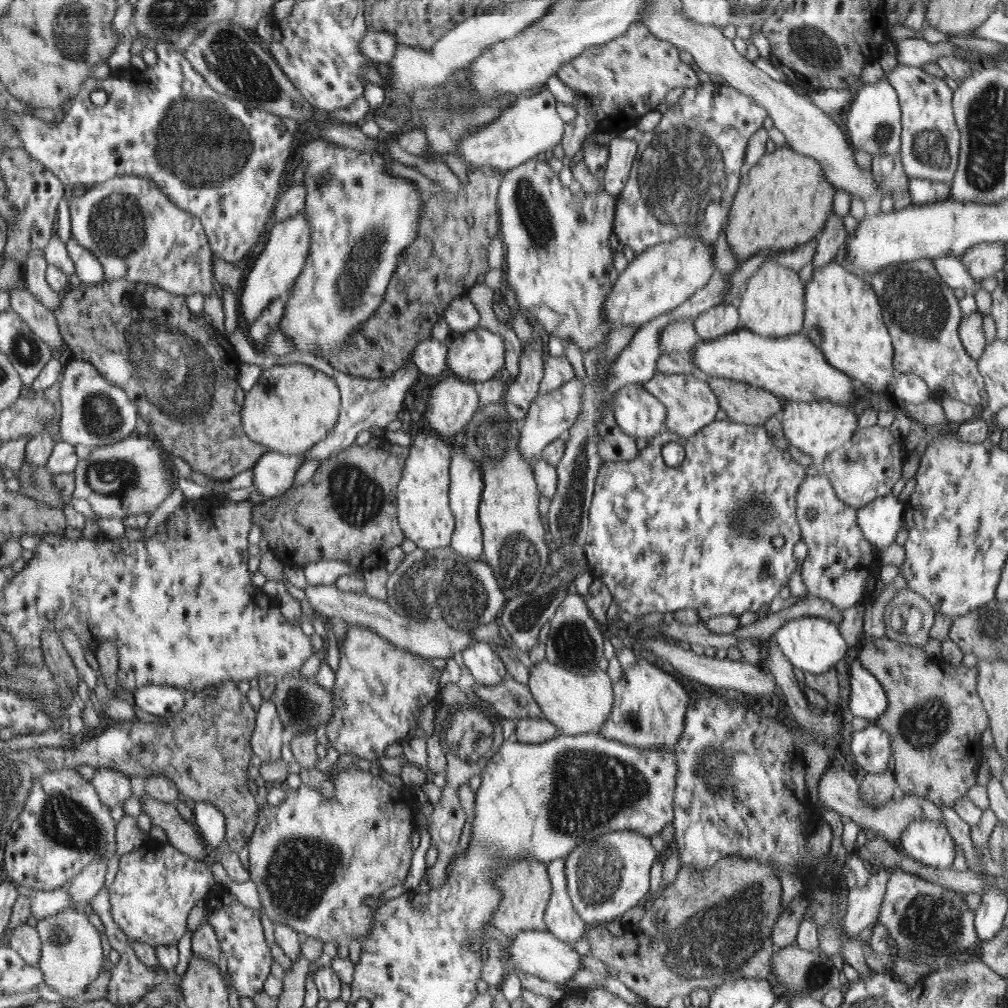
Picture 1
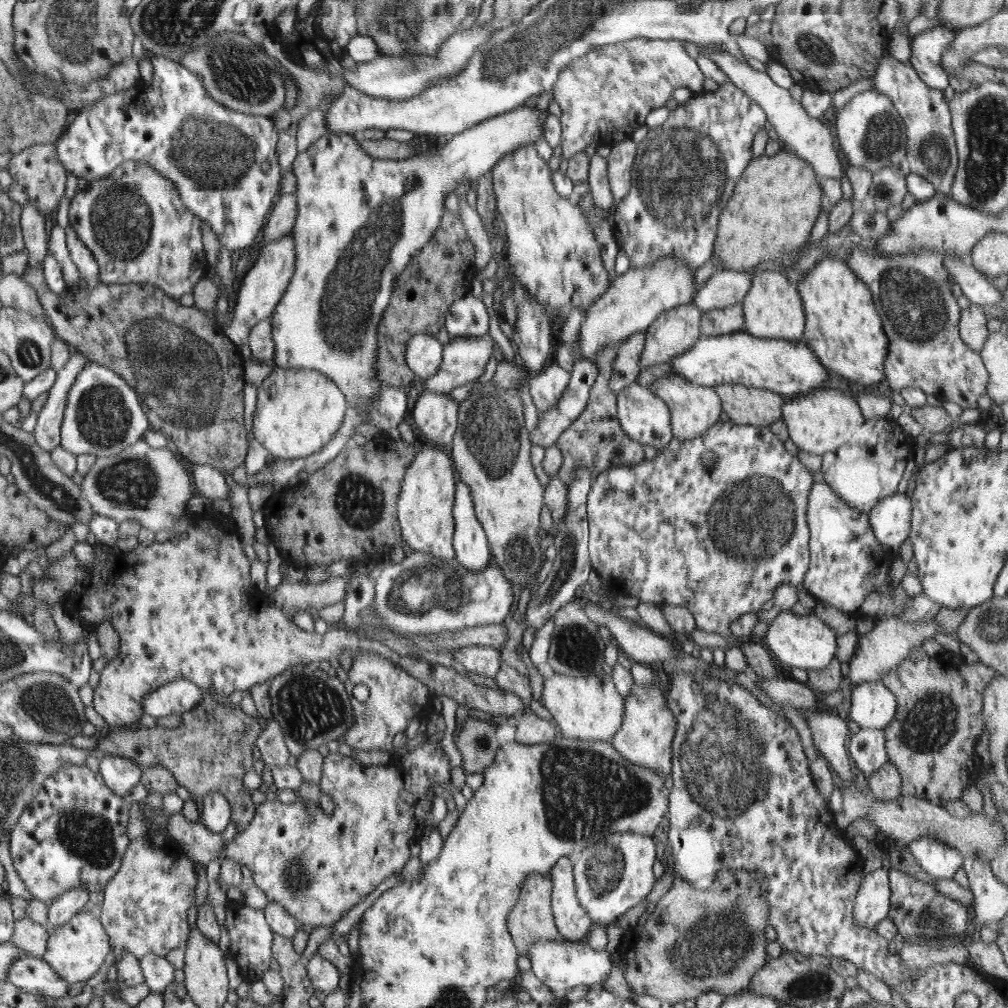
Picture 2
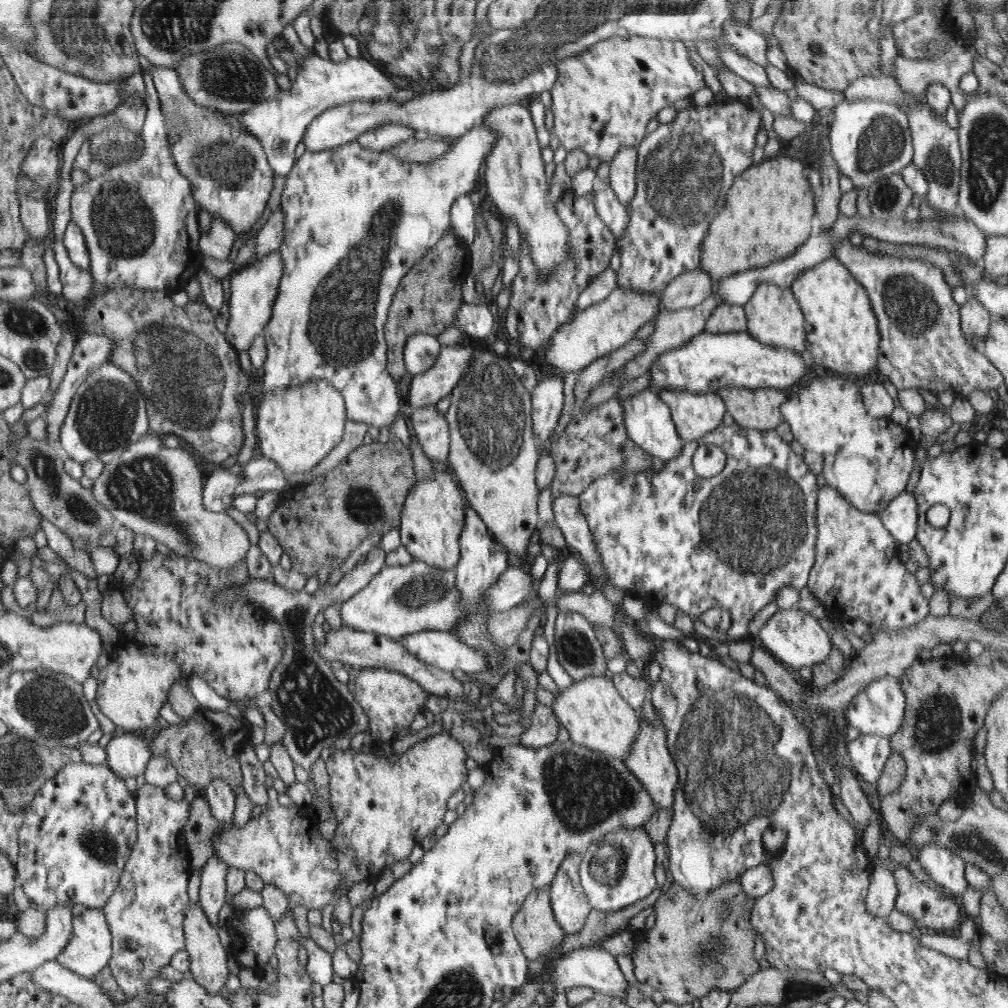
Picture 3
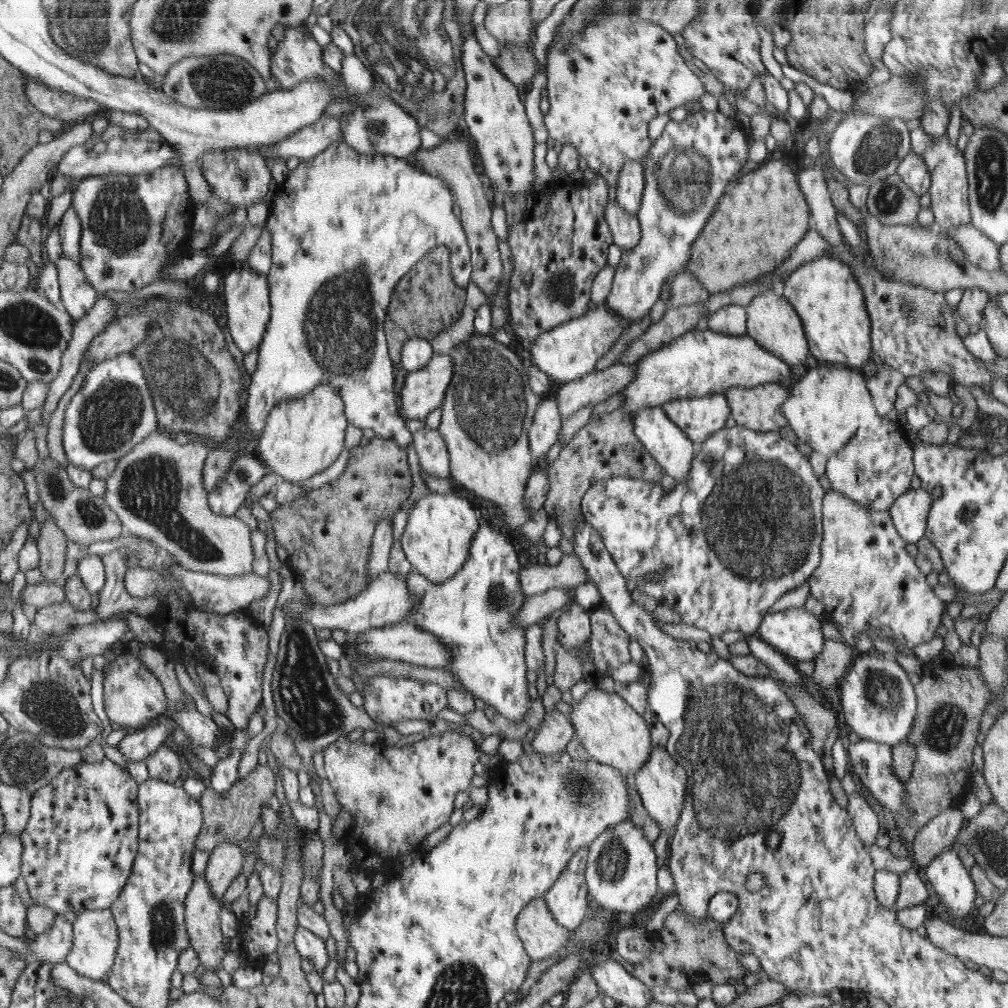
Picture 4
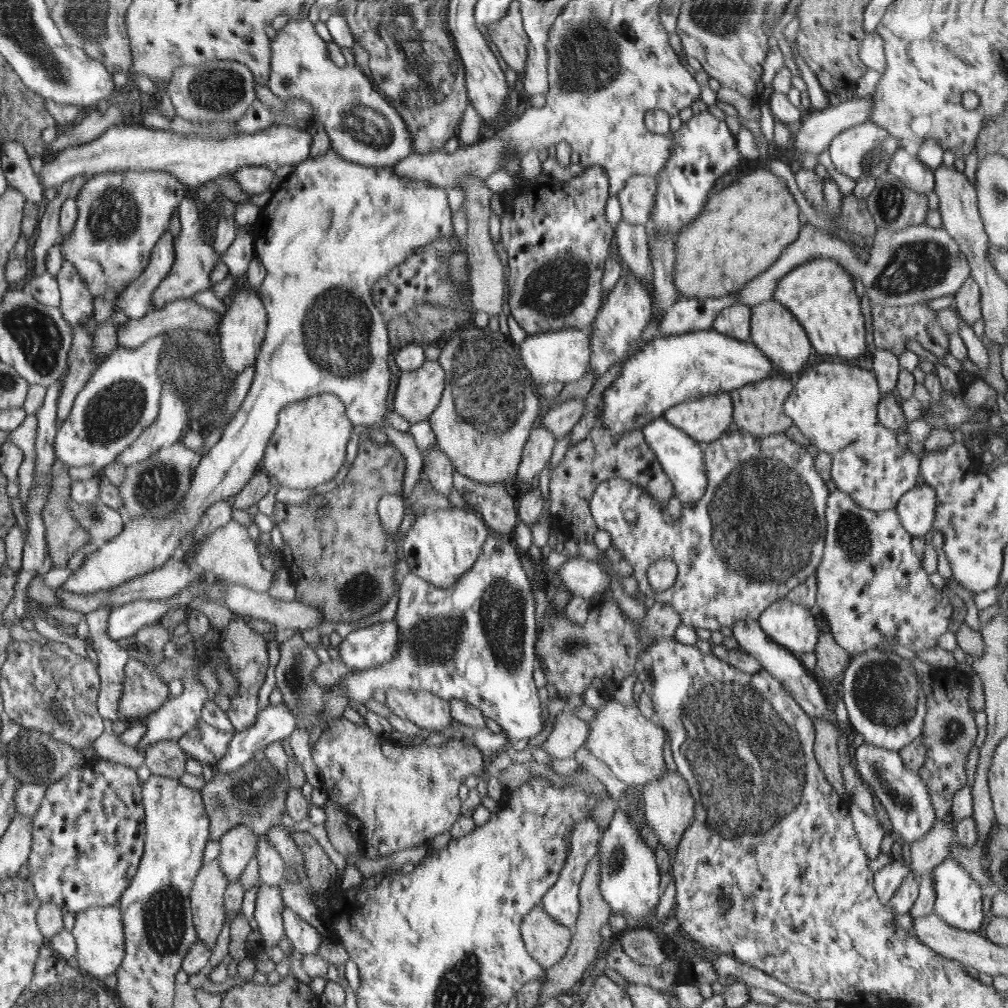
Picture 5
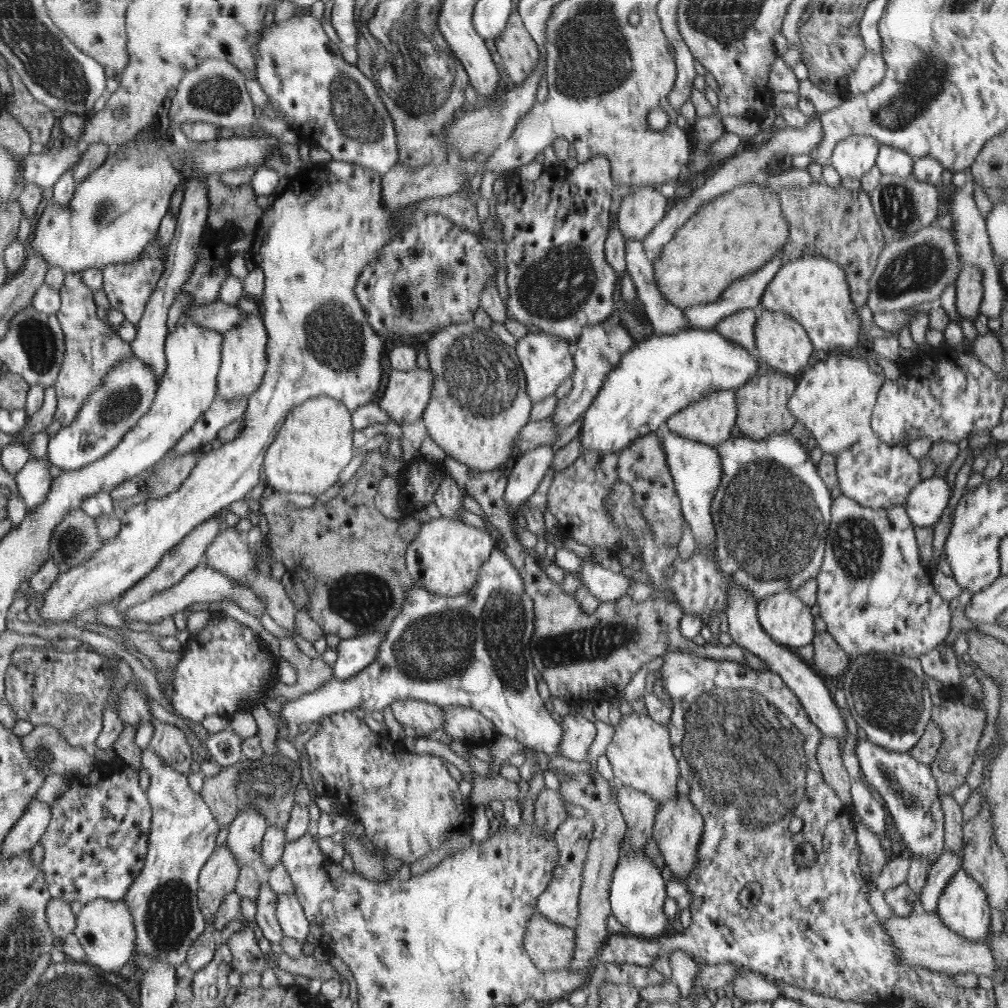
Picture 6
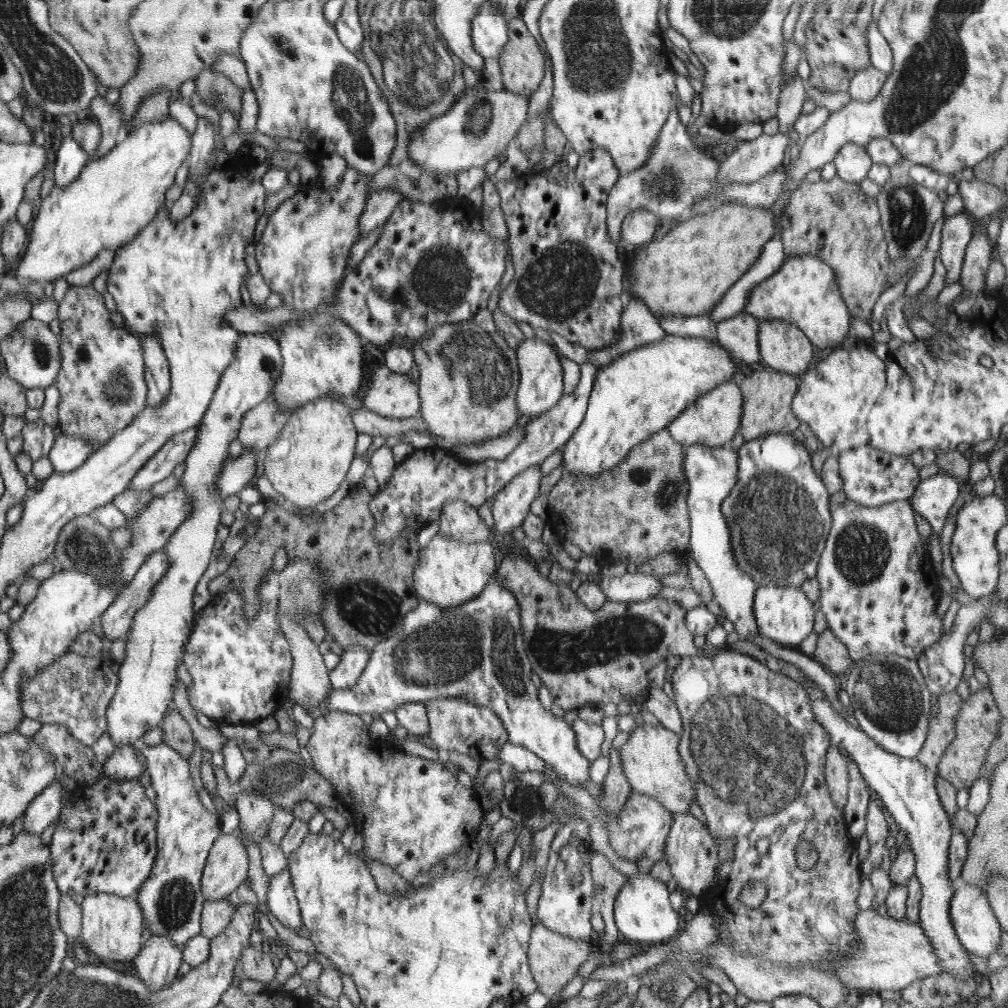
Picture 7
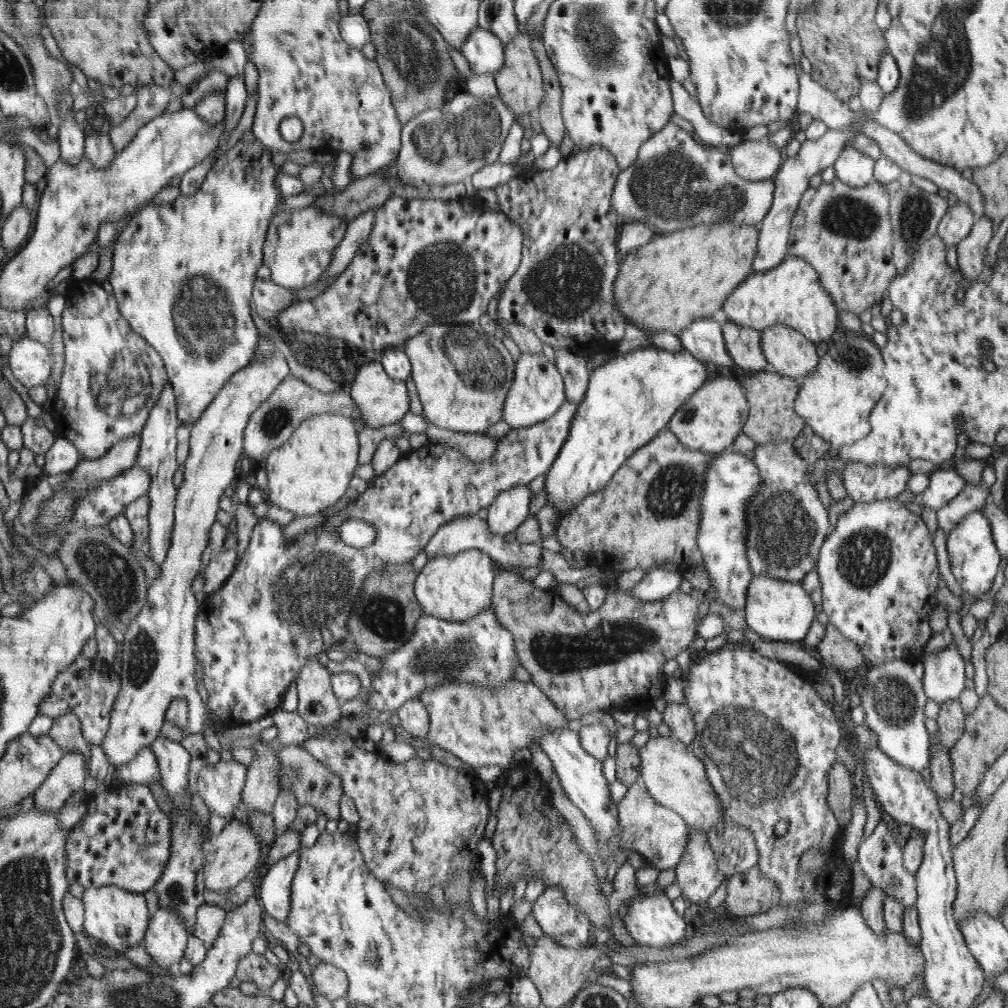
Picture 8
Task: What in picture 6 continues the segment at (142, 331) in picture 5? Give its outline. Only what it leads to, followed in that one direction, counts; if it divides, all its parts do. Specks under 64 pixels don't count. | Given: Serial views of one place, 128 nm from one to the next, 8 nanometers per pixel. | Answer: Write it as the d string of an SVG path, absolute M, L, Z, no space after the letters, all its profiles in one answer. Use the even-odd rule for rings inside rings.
M220 300L206 306L191 308L191 310L186 310L184 313L192 317L205 329L215 330L219 333L232 330L245 318L245 312L242 309Z

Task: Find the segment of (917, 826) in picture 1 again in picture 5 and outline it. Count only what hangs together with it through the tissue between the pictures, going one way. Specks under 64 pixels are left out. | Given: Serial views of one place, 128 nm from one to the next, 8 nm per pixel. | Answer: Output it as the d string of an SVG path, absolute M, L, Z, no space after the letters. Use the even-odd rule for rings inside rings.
M950 856L943 860L932 870L934 879L934 890L936 891L935 907L936 913L944 922L967 932L980 930L986 924L986 917L982 909L981 884L972 878L972 875L962 865Z

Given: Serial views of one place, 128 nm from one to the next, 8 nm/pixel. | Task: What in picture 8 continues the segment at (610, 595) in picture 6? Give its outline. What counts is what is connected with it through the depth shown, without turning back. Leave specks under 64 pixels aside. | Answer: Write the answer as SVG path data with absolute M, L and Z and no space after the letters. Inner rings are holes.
M652 569L645 573L642 579L634 584L635 588L624 591L624 594L630 594L636 600L644 602L663 601L672 592L680 589L680 584L684 578L685 572L672 572L666 569Z

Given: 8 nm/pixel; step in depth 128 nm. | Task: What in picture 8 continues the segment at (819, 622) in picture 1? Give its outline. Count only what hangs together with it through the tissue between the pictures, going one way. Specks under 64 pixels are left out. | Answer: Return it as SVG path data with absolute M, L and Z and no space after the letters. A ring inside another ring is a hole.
M754 574L750 585L744 610L750 630L770 641L802 642L816 616L816 608L801 584Z

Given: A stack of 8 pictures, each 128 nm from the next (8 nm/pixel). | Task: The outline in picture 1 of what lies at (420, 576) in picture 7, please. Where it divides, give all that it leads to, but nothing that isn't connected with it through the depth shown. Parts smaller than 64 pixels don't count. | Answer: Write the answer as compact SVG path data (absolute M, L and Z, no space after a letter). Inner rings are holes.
M429 428L411 442L411 456L398 485L398 522L406 538L424 550L444 548L455 533L455 516L448 506L448 484L451 484L450 448L436 438Z

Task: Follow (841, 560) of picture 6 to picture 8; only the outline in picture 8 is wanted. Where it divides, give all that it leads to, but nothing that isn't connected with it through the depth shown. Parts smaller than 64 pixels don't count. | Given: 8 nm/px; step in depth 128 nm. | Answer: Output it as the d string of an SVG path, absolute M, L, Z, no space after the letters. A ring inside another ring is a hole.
M897 499L855 503L840 514L836 528L821 546L814 570L821 584L822 611L846 637L859 646L869 665L905 660L920 654L933 635L928 621L937 608L938 561L933 537L920 516Z

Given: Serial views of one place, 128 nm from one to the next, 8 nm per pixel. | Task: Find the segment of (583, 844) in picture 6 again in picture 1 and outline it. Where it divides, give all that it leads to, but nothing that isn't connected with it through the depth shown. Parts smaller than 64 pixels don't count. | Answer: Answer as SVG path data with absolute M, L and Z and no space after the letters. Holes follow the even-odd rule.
M562 857L553 860L547 866L550 874L551 884L554 890L551 891L551 900L547 903L547 911L544 920L547 923L547 931L559 940L576 944L584 936L586 924L574 910L572 900L568 896L566 888L566 858Z

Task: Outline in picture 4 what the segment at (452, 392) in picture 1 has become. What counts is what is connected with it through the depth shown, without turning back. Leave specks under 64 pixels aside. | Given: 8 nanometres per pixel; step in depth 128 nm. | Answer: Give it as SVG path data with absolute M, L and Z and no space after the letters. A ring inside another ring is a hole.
M406 420L406 428L411 429L414 437L413 445L421 470L434 478L451 478L445 440L436 429L428 429L424 425L424 420Z

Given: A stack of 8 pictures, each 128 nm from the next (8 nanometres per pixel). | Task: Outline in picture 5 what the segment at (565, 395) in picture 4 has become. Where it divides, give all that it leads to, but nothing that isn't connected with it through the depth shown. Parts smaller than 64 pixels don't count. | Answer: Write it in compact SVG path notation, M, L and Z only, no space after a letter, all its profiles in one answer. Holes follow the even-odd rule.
M573 398L562 405L556 405L541 417L540 424L543 428L547 428L550 432L554 432L555 439L558 441L564 438L573 426L582 418L584 412L585 398Z

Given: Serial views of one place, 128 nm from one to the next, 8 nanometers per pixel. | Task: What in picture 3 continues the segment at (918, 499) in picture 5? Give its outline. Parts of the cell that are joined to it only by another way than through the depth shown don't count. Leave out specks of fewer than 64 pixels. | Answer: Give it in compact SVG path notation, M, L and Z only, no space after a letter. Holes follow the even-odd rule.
M913 493L900 494L878 514L880 514L882 526L898 544L908 544L915 539L918 504Z

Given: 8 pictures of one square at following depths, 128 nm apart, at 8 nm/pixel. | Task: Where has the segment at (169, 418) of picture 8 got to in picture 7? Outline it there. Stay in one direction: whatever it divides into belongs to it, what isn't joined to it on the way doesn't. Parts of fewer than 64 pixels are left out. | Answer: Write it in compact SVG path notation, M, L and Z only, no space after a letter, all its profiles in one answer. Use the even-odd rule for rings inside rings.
M155 332L140 340L143 344L143 355L146 357L147 404L160 406L171 389L169 362Z

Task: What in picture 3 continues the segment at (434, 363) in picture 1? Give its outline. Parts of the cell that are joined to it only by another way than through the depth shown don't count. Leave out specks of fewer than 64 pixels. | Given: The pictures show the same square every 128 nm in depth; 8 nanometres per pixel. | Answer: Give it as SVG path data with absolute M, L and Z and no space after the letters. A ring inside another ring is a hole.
M416 333L416 336L407 339L403 359L406 360L408 372L419 375L432 368L441 351L441 346L437 337L424 333Z

